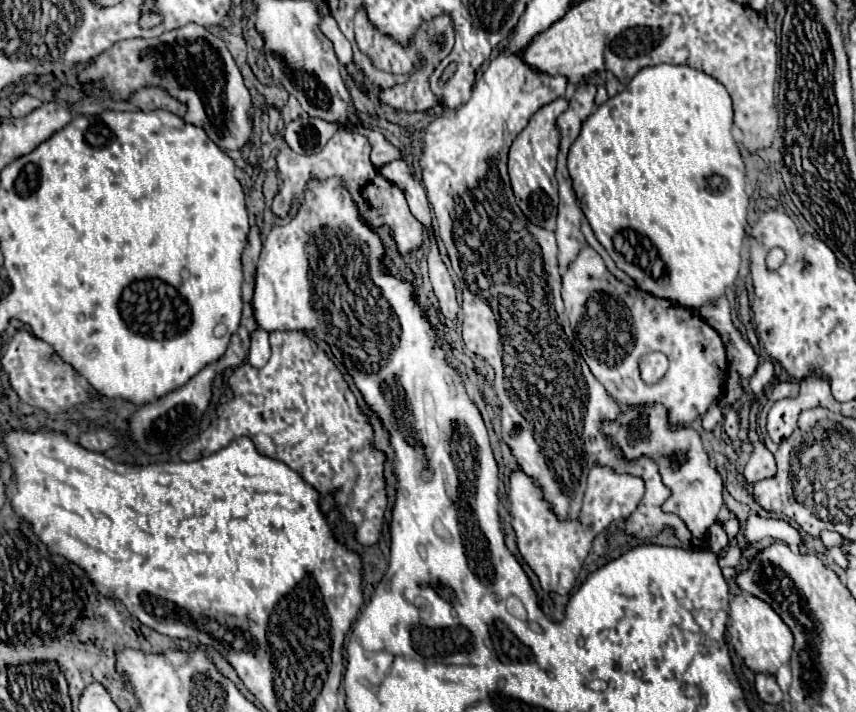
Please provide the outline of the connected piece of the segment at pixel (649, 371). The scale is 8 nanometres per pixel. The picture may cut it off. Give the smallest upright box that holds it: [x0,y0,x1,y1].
[640,353,668,383]

